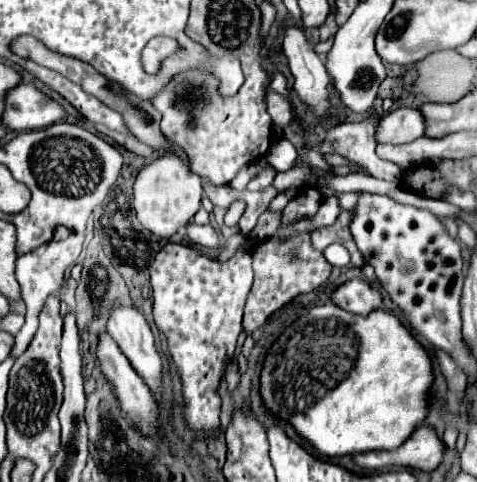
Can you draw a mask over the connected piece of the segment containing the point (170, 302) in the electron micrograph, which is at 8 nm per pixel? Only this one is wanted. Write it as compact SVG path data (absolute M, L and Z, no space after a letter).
M168 242L150 264L150 282L154 288L154 322L162 328L174 366L182 378L182 396L186 400L184 422L196 432L216 432L220 430L222 406L218 386L234 356L244 306L252 288L250 254L238 248L230 260L220 262L196 252L196 248Z

